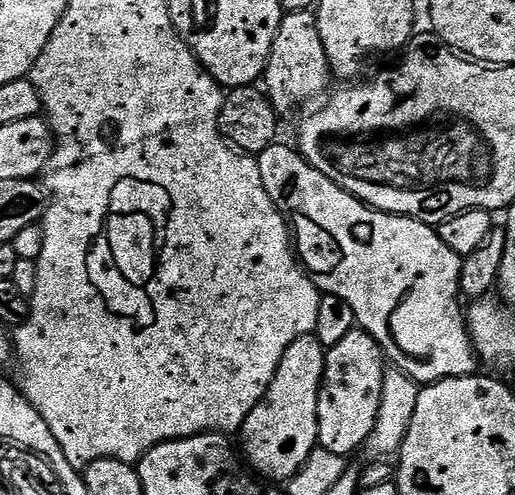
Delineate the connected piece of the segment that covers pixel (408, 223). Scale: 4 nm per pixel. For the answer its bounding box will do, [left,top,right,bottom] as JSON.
[257,144,477,384]

